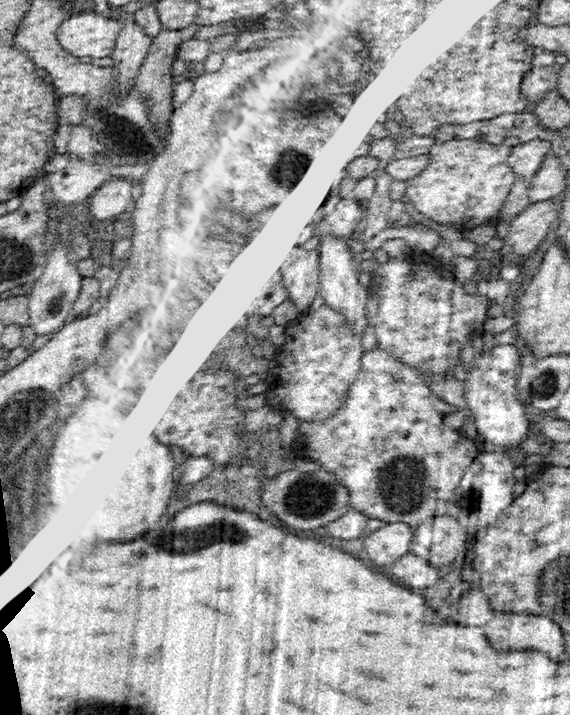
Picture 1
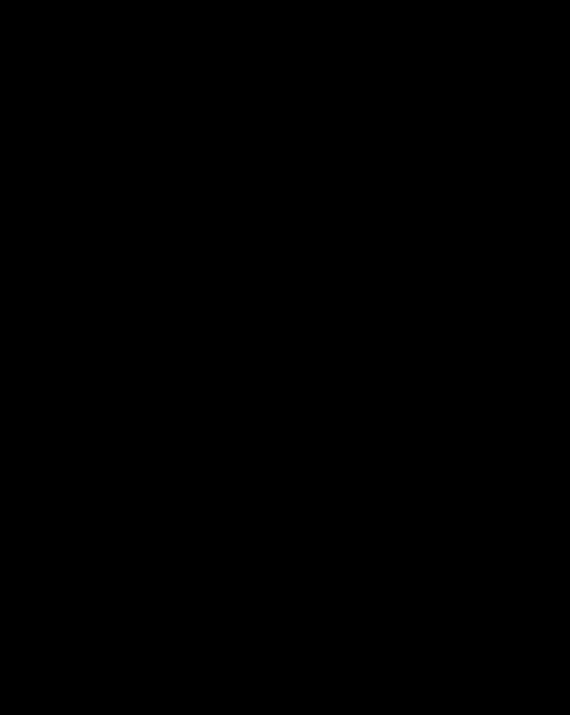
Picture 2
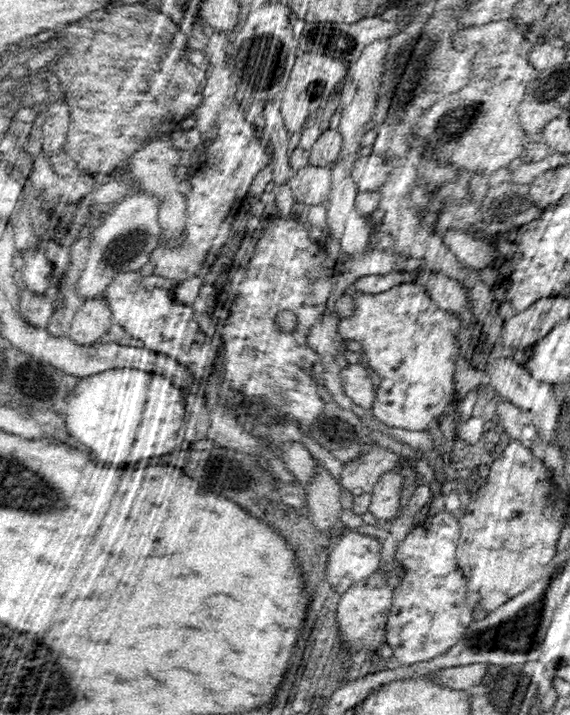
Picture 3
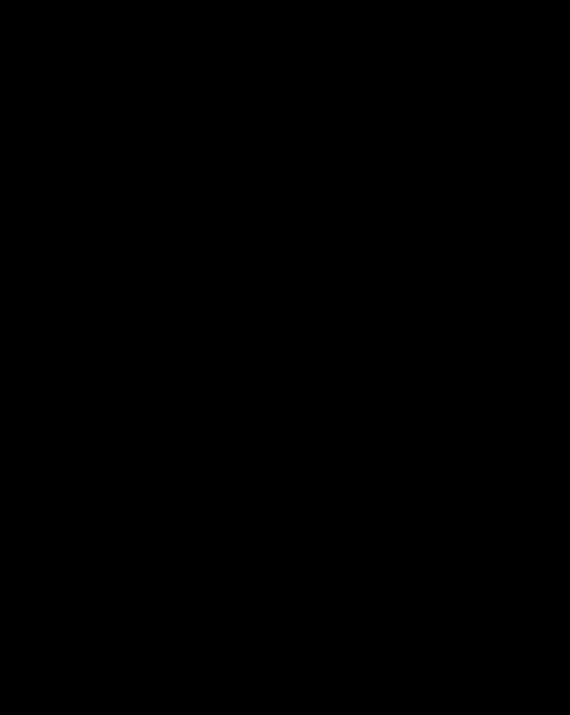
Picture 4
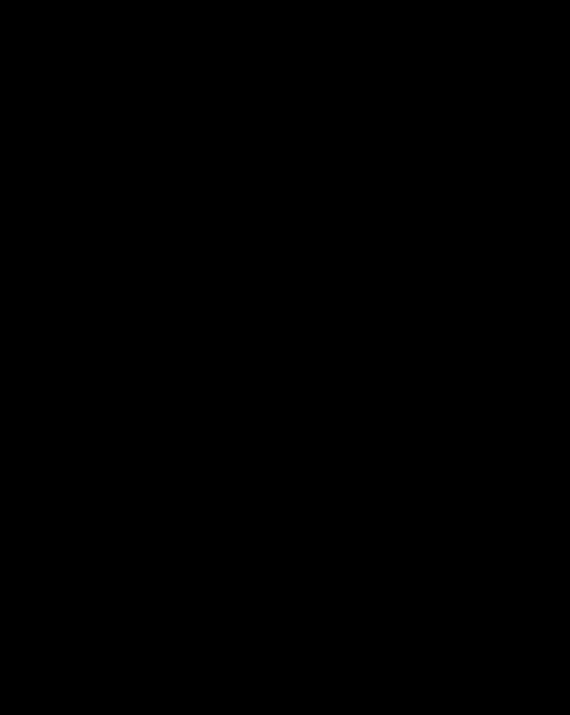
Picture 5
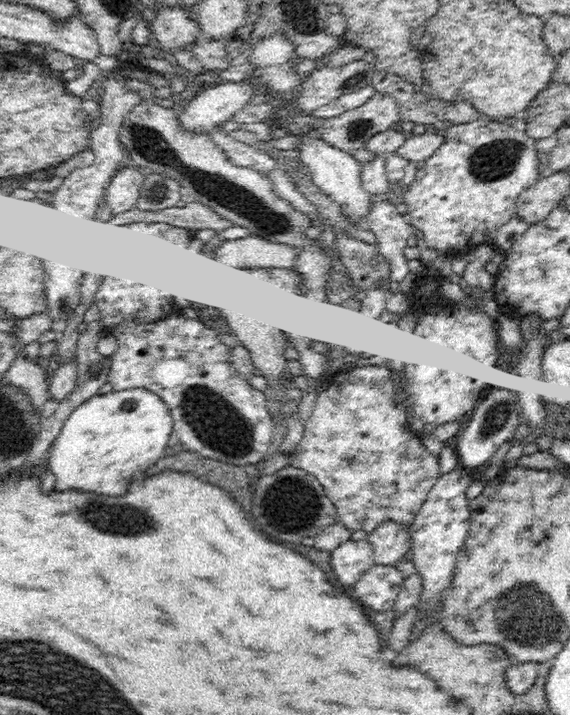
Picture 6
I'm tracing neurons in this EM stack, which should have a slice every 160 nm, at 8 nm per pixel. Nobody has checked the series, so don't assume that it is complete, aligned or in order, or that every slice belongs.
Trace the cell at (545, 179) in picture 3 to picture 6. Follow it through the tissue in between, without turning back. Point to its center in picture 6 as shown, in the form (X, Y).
(533, 204)

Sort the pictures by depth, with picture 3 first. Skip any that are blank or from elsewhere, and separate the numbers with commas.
3, 6, 1

